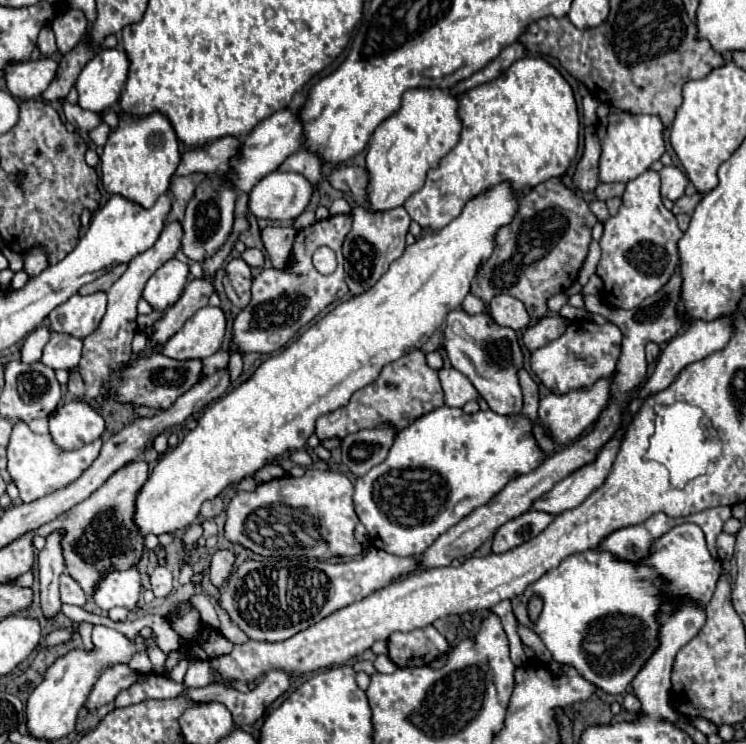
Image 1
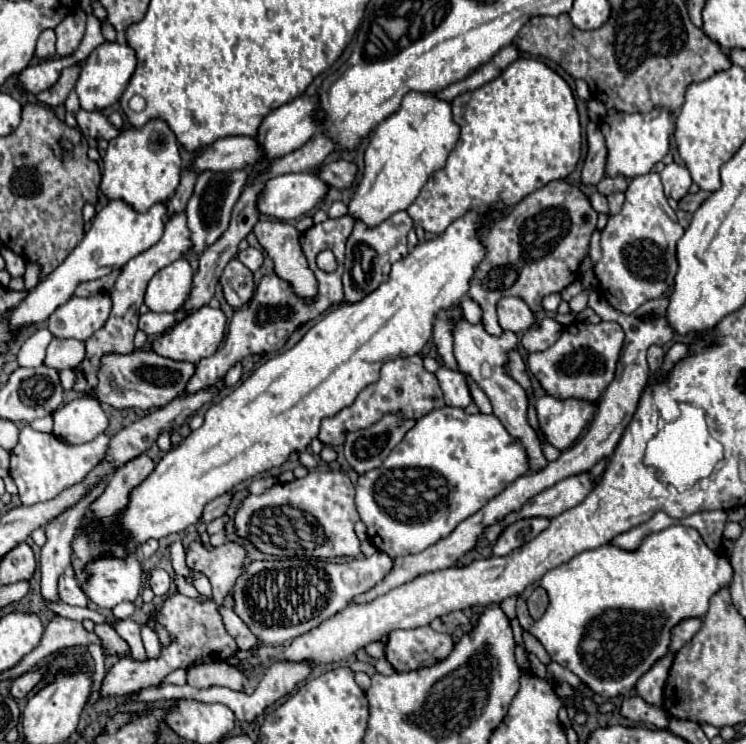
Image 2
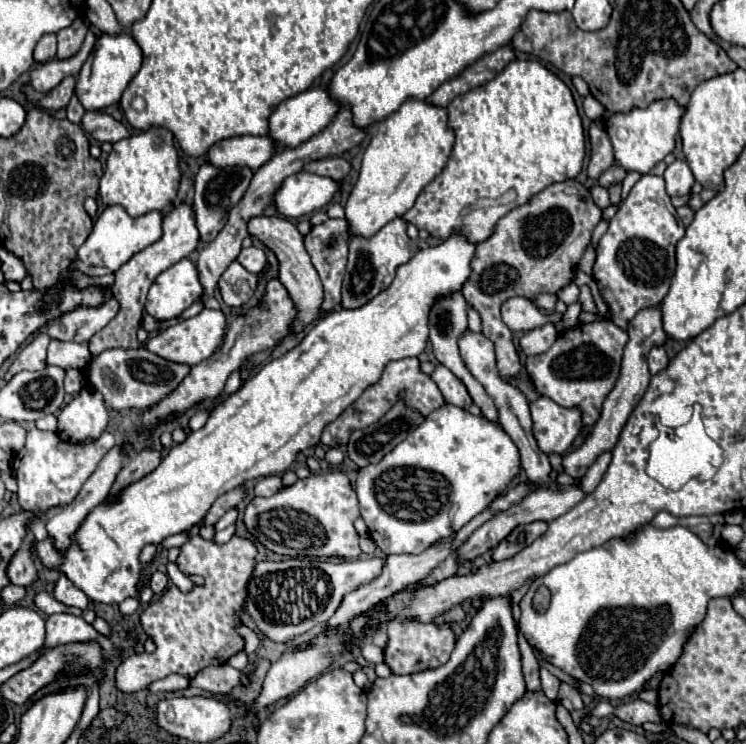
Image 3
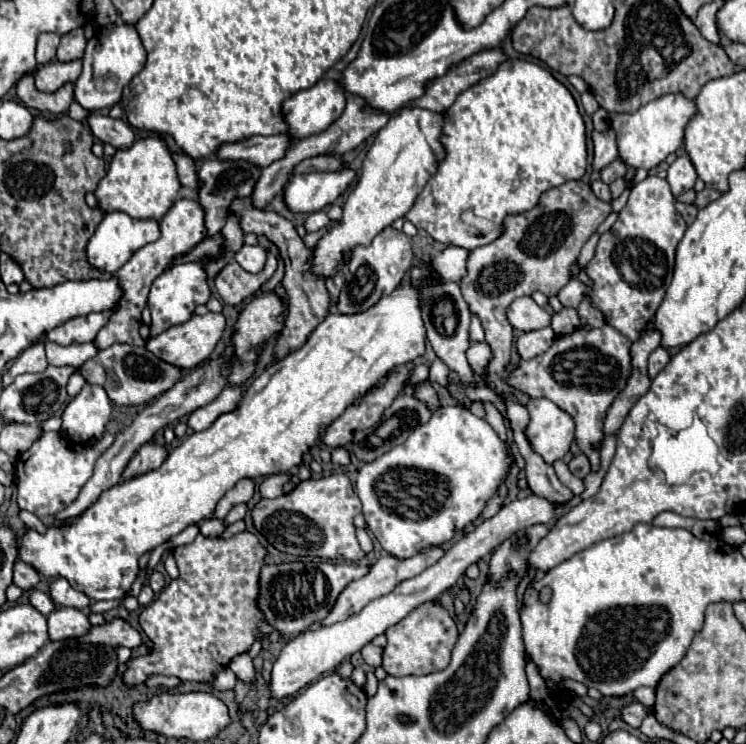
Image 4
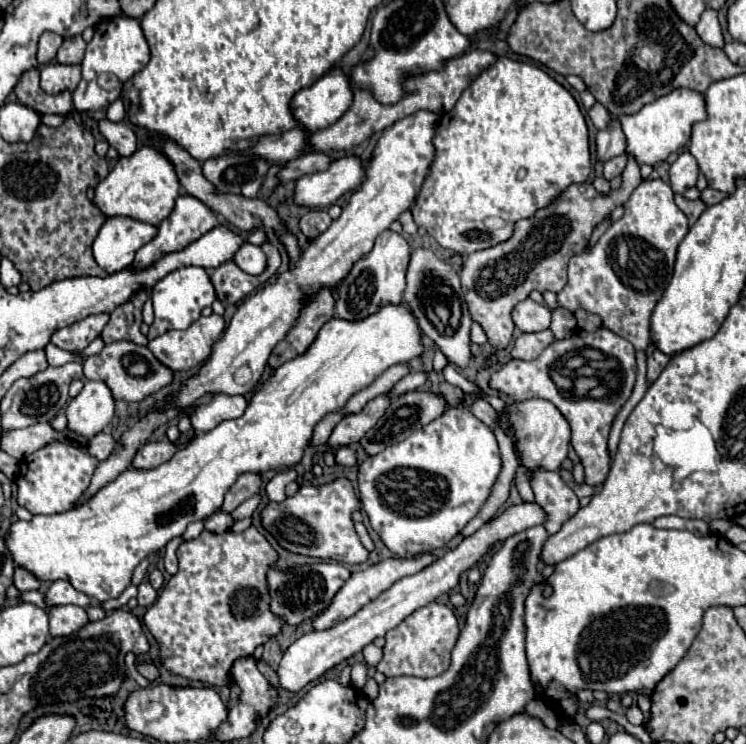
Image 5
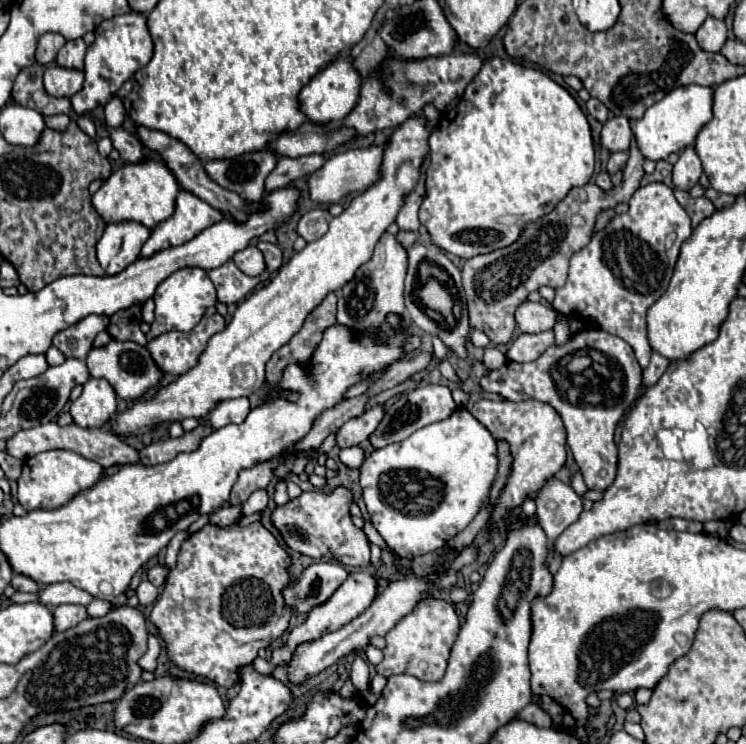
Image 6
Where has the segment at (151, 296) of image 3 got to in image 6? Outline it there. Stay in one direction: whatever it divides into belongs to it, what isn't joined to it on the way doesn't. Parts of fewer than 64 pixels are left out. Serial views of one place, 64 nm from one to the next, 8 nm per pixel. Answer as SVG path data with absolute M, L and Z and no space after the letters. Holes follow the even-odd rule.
M182 268L182 270L176 270L174 274L170 274L156 288L154 302L156 302L156 318L152 322L150 332L146 334L148 340L152 340L152 338L156 338L164 332L170 332L170 330L190 332L202 320L206 310L216 304L216 288L210 282L206 270L202 270L202 268Z

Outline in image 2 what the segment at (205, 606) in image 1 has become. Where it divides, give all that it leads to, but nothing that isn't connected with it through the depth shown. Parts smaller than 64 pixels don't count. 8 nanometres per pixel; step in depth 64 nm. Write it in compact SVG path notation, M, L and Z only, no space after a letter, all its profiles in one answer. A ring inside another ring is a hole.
M174 574L174 586L178 588L178 592L180 594L184 594L184 596L190 596L190 598L198 598L198 592L196 592L196 588L182 576L182 574Z

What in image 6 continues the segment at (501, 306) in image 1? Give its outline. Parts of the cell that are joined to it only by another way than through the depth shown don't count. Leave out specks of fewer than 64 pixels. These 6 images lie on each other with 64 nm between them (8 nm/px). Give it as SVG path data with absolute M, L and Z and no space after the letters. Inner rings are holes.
M524 302L518 310L516 310L516 322L518 322L518 328L522 332L528 332L528 334L538 334L538 332L544 332L544 330L550 330L554 328L558 320L558 314L546 306L546 304L540 304L540 302Z

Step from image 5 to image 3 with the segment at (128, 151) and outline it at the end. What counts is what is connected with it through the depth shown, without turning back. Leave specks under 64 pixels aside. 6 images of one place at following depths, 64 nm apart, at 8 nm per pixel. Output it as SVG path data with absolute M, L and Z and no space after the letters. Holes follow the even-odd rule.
M86 112L82 118L82 126L98 142L116 144L124 138L130 138L128 128L104 112Z

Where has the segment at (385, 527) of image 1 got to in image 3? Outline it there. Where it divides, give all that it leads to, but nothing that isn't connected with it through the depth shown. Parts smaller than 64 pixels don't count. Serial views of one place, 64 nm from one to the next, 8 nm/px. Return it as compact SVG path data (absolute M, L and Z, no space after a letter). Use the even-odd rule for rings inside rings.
M444 404L378 464L358 470L360 514L384 554L420 554L484 512L518 470L518 448L498 424Z

